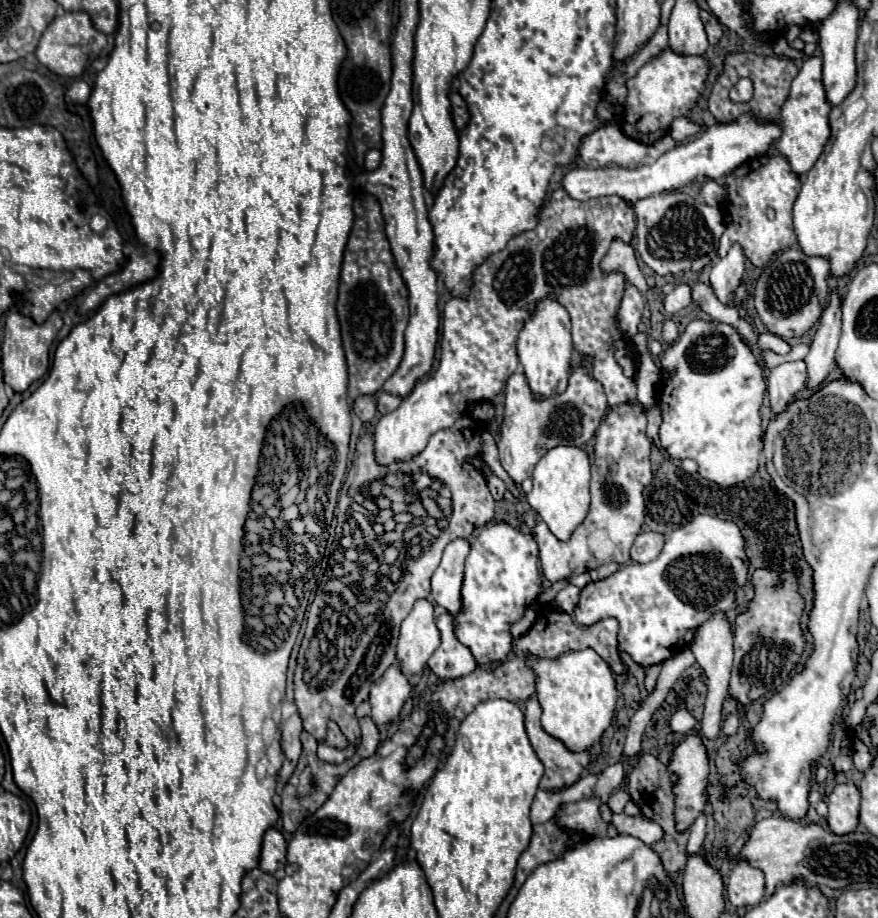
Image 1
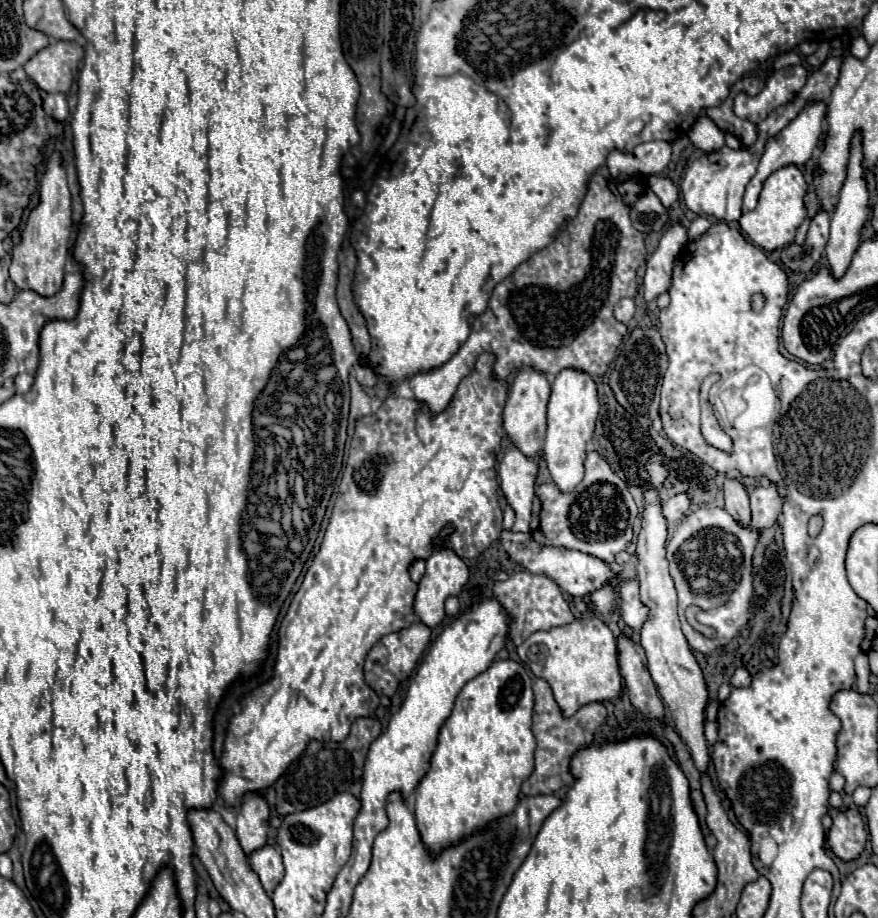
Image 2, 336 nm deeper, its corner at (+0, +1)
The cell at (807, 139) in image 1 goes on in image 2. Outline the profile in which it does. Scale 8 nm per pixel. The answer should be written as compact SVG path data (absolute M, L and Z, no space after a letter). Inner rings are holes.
M802 65L778 69L766 79L766 87L760 95L746 97L746 93L738 93L734 99L734 113L752 123L760 123L778 107L794 101L806 85L806 79L808 73Z

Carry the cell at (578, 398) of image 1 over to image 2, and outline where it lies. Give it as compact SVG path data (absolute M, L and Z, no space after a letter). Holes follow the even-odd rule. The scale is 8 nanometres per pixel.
M510 445L504 453L502 463L498 465L498 477L504 497L508 499L516 513L516 521L512 525L514 533L528 533L528 525L532 519L536 475L538 475L536 459L526 457L516 445Z

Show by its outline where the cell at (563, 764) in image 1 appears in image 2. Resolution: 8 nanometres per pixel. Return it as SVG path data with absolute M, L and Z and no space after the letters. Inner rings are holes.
M544 679L534 681L534 725L532 733L536 737L538 749L536 749L536 767L530 779L524 781L522 793L524 795L550 795L556 793L562 787L570 787L574 783L574 775L570 771L572 757L584 749L586 745L592 745L596 741L596 729L606 723L606 709L600 703L584 705L574 717L566 719L560 713L560 707L554 701L552 689Z

